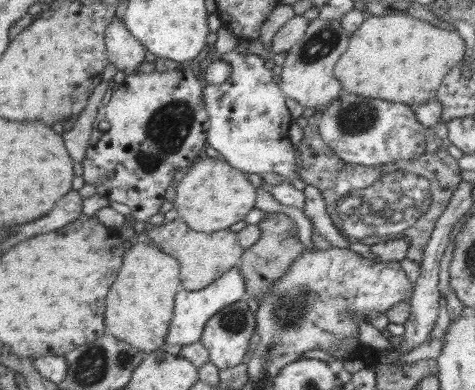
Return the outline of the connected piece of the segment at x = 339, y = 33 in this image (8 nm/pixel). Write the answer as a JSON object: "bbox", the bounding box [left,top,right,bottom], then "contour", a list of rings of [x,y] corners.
{"bbox":[279,19,350,107],"contour":[[[340,19],[311,21],[300,41],[286,52],[282,65],[279,86],[286,99],[294,98],[302,107],[328,105],[343,93],[342,82],[334,76],[334,65],[348,48],[350,32],[342,26]]]}

